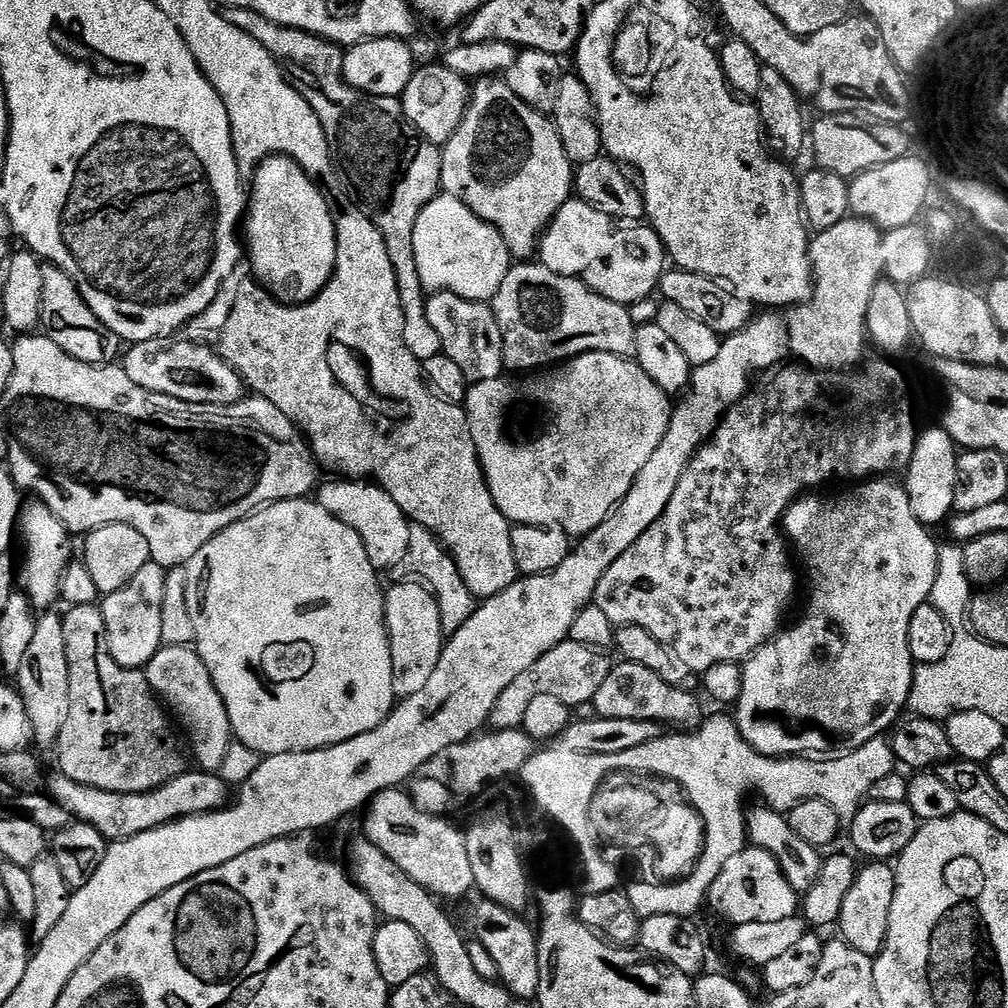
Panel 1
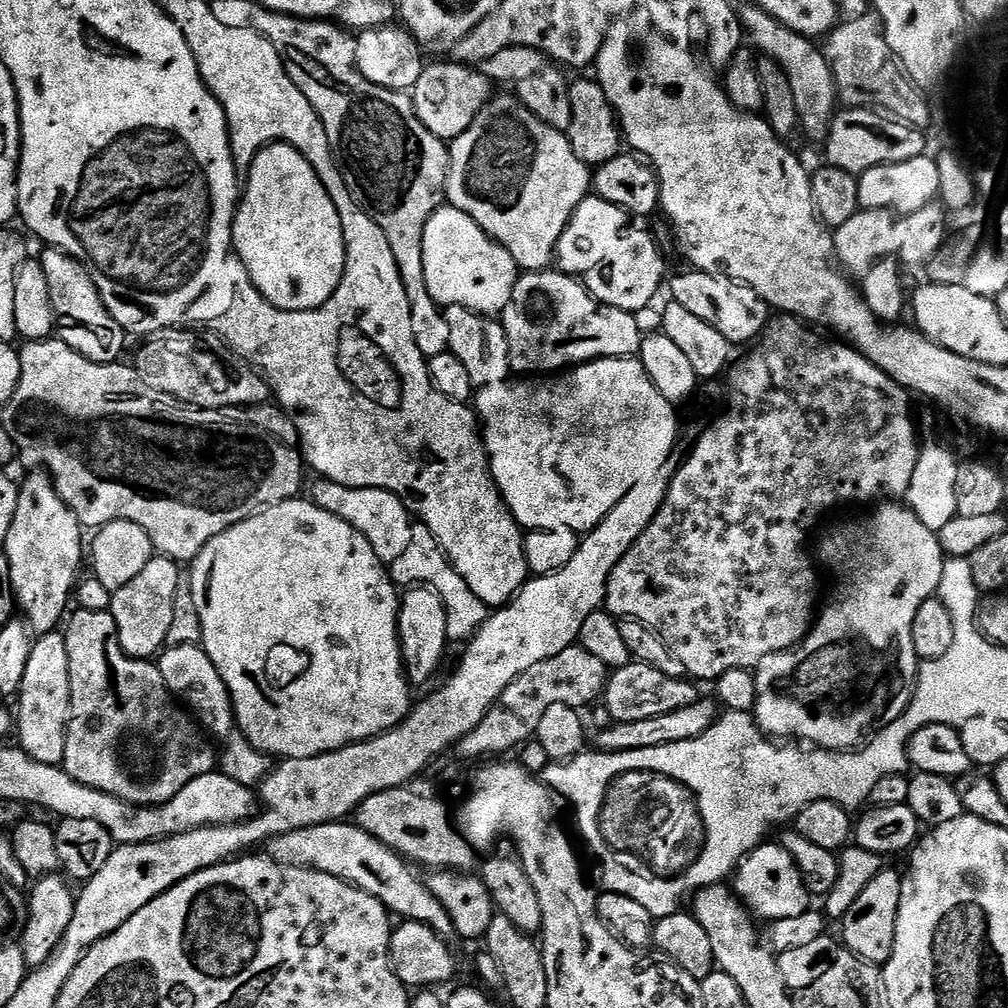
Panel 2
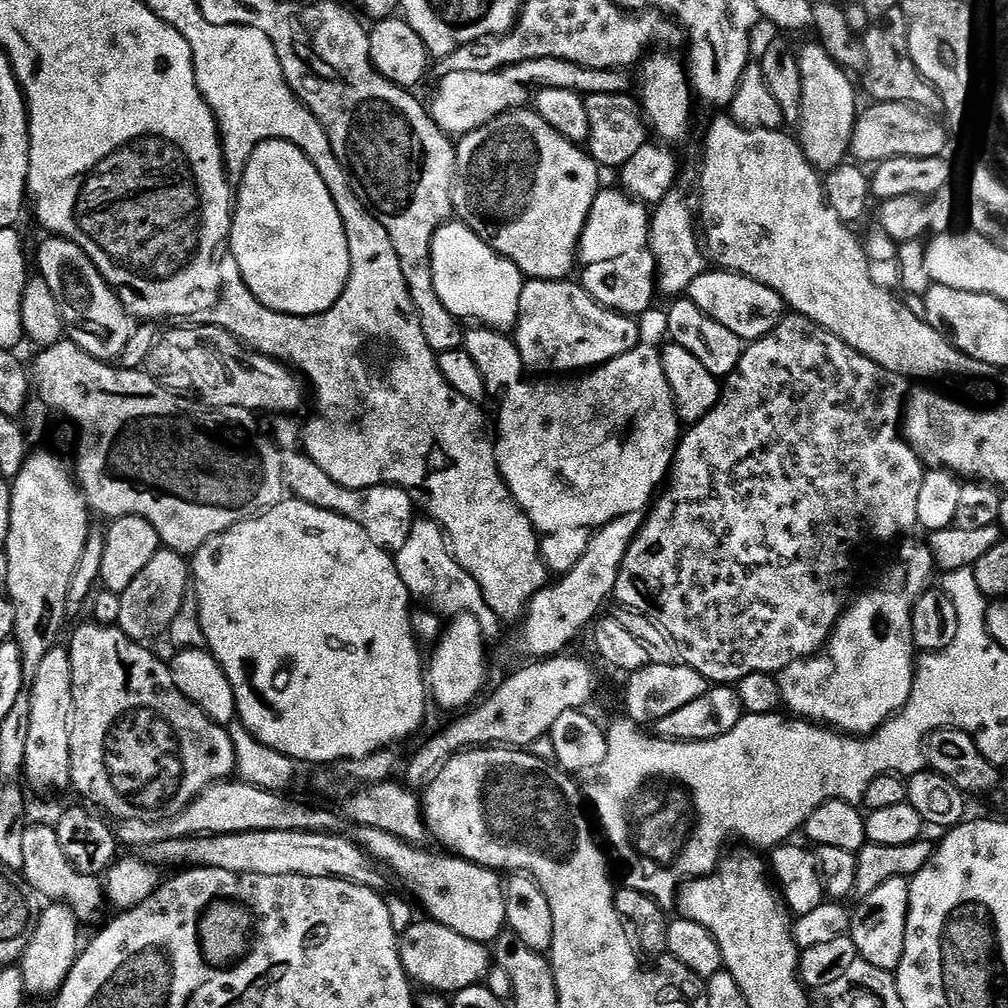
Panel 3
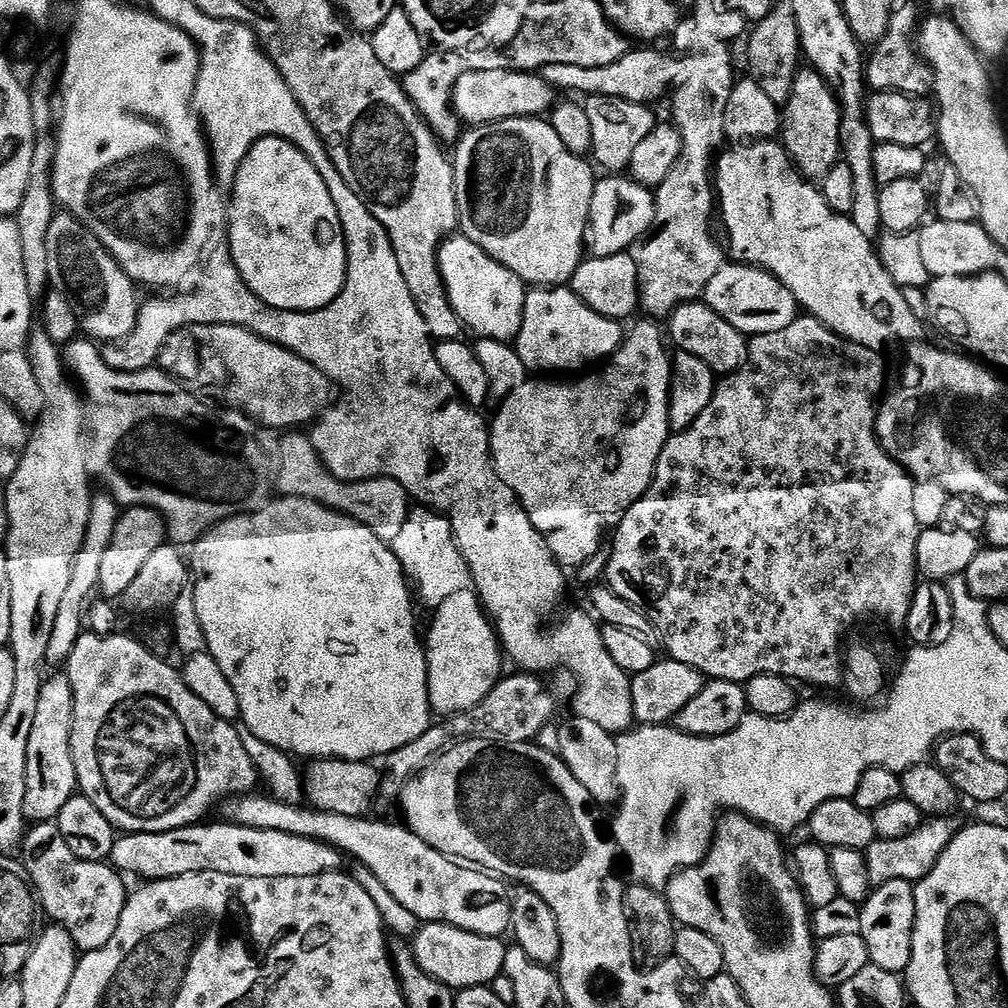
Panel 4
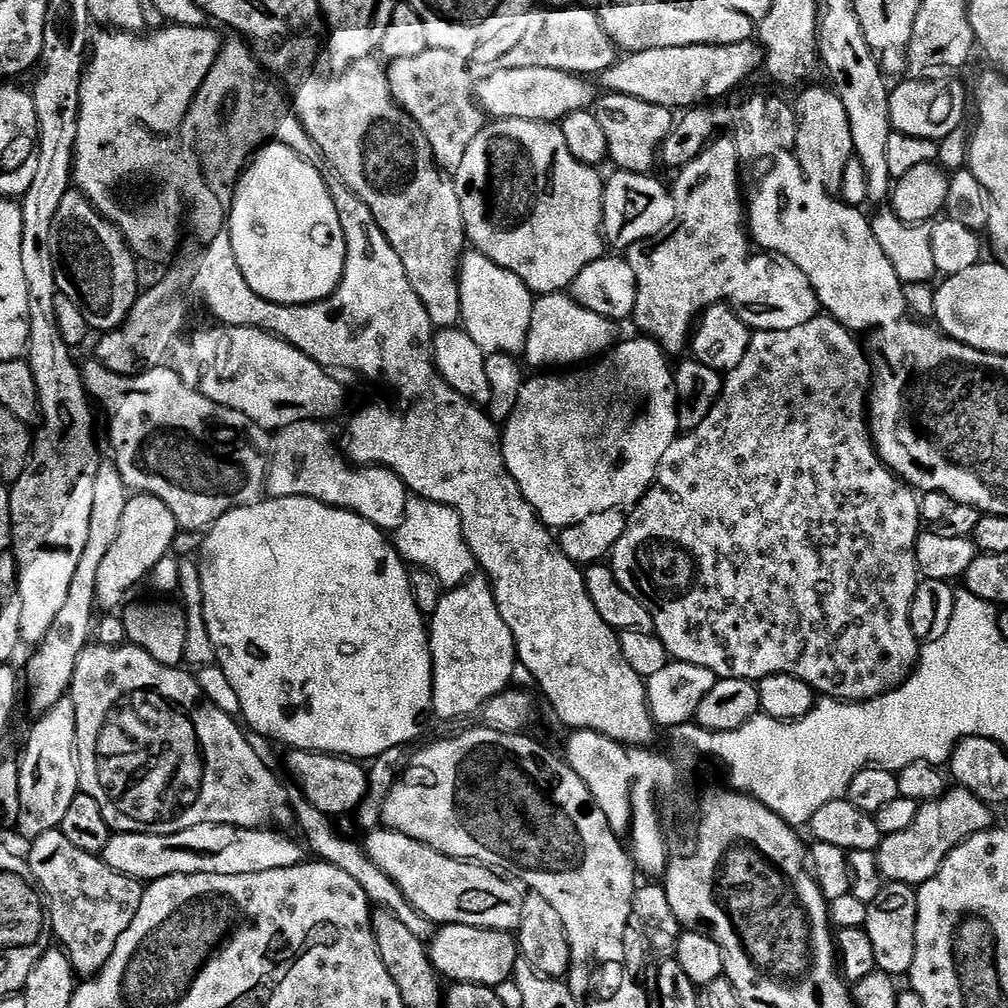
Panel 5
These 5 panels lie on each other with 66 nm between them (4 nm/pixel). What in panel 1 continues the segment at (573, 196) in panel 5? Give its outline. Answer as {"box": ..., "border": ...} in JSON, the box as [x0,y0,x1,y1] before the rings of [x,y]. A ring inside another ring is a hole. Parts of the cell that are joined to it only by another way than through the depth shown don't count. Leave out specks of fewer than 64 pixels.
{"box":[440,78,574,262],"border":[[[480,78],[471,85],[468,109],[458,126],[458,130],[449,138],[448,143],[443,145],[440,157],[440,186],[447,195],[462,201],[478,218],[482,218],[487,224],[494,226],[498,230],[498,234],[502,234],[508,251],[512,253],[517,261],[524,262],[537,255],[538,245],[548,225],[551,224],[558,212],[562,210],[562,206],[573,195],[574,165],[562,146],[562,138],[558,134],[555,123],[545,113],[537,112],[518,98],[518,95],[514,94],[504,78]]]}

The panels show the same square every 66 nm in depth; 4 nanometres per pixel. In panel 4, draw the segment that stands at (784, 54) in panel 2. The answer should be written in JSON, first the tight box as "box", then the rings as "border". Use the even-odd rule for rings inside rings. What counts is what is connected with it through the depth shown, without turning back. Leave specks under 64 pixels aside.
{"box":[782,68,841,179],"border":[[[813,68],[801,69],[786,105],[786,127],[782,142],[793,164],[807,179],[824,179],[841,159],[841,122],[841,106],[827,81]]]}

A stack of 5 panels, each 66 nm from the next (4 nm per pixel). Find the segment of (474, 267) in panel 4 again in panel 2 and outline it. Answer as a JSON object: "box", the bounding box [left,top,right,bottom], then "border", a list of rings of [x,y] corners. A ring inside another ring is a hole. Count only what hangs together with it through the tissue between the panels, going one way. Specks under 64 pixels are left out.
{"box":[422,206,512,318],"border":[[[441,206],[432,213],[422,238],[422,266],[426,270],[426,290],[430,290],[430,298],[445,309],[458,307],[460,302],[460,307],[492,318],[503,313],[510,302],[512,292],[504,288],[504,282],[486,282],[482,272],[468,272],[468,216],[462,214],[462,210]]]}

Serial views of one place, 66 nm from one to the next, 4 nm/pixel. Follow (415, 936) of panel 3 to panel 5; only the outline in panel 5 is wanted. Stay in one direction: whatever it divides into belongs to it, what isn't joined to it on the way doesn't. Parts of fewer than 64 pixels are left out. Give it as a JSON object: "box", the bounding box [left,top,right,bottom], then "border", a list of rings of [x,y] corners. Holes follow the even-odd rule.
{"box":[428,924,514,989],"border":[[[461,924],[437,927],[428,944],[428,957],[443,979],[445,976],[448,982],[480,984],[491,989],[495,989],[501,980],[507,980],[513,975],[512,952],[514,956],[514,936],[511,931],[499,932],[496,928]]]}

